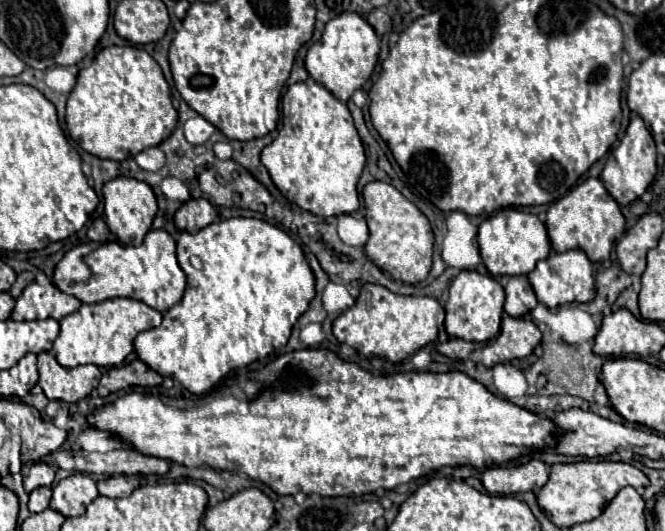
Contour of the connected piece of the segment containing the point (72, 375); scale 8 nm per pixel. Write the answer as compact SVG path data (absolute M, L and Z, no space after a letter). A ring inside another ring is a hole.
M50 351L38 353L38 373L44 395L54 401L76 403L98 387L100 369L96 365L78 365L74 369L62 367Z

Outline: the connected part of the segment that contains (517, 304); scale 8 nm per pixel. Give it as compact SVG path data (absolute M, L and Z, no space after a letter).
M510 277L508 285L506 285L504 311L512 317L524 317L536 305L538 305L538 299L536 299L534 289L528 283L528 279L526 277Z

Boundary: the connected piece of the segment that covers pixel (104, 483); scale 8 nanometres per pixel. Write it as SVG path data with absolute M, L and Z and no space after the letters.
M112 475L98 481L98 491L104 497L128 497L134 491L134 485L124 475Z

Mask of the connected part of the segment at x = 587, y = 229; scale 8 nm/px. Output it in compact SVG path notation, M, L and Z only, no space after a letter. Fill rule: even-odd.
M584 179L580 181L566 197L558 199L550 205L546 215L546 229L550 243L556 251L570 251L570 249L582 249L592 263L608 259L612 245L616 239L622 237L626 231L626 219L618 207L618 203L608 195L606 187L600 179Z

